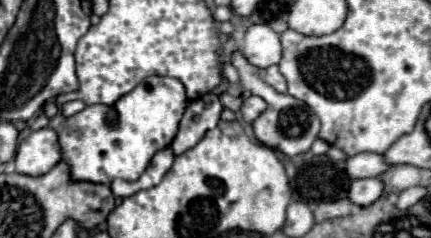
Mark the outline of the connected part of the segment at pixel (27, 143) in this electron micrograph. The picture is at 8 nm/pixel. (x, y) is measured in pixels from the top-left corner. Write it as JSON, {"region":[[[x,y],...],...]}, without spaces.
{"region":[[[42,128],[22,140],[16,154],[16,172],[26,176],[42,176],[62,160],[62,146],[58,144],[58,132]]]}

